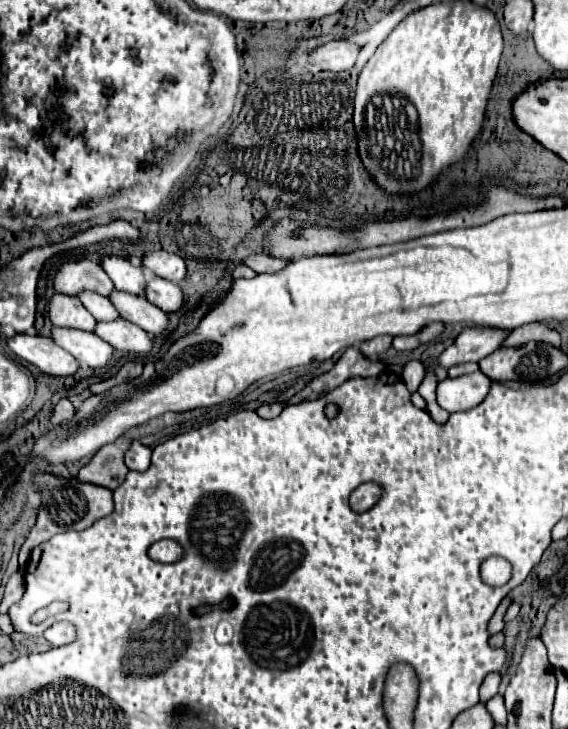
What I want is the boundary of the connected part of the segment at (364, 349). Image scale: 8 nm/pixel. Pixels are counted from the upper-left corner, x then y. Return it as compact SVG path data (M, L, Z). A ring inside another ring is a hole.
M380 336L380 338L372 338L372 340L368 340L368 342L362 342L360 352L362 352L366 358L378 358L378 356L382 356L390 346L392 346L392 338L390 338L390 336Z

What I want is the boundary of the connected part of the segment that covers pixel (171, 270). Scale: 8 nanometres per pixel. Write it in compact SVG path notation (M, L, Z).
M166 250L148 252L142 260L142 266L148 268L150 272L154 272L156 276L176 282L176 284L180 284L186 278L186 262L180 256L170 254Z

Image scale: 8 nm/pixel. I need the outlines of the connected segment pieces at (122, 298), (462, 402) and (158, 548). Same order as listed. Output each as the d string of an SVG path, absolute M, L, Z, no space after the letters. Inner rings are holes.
M114 290L110 300L120 310L120 316L124 320L140 326L152 338L162 334L162 332L166 332L168 326L170 326L168 314L164 314L160 308L150 304L144 296L134 296L134 294L126 294L126 292Z
M482 372L460 378L446 378L437 385L436 402L448 412L464 412L476 408L488 394L492 382Z
M164 538L164 540L156 542L156 544L152 544L150 550L148 550L148 554L156 562L172 564L172 562L180 562L180 556L184 556L184 550L182 550L182 546L176 540Z

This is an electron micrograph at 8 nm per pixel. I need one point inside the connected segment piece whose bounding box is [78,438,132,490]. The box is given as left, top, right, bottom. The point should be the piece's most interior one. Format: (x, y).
(107, 468)

